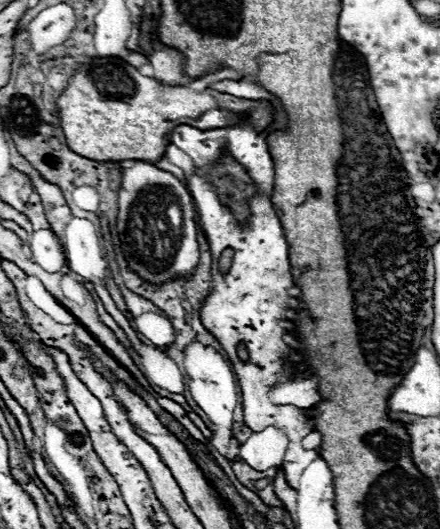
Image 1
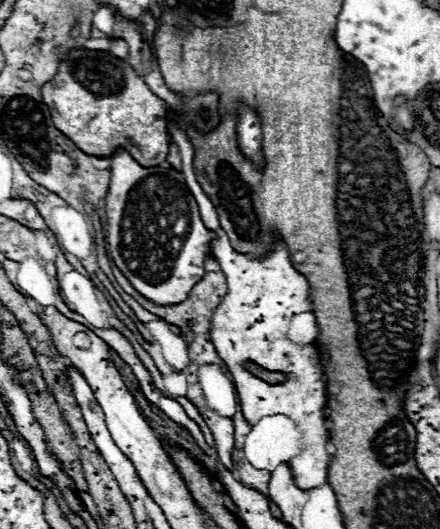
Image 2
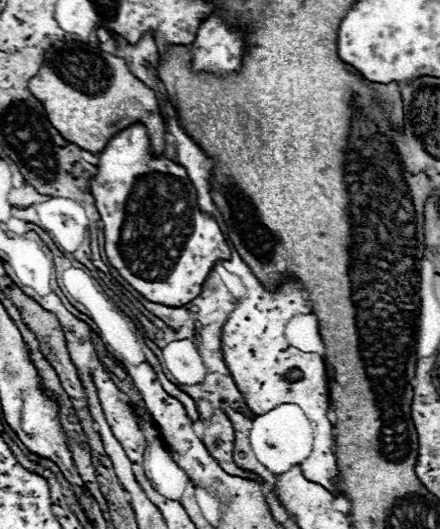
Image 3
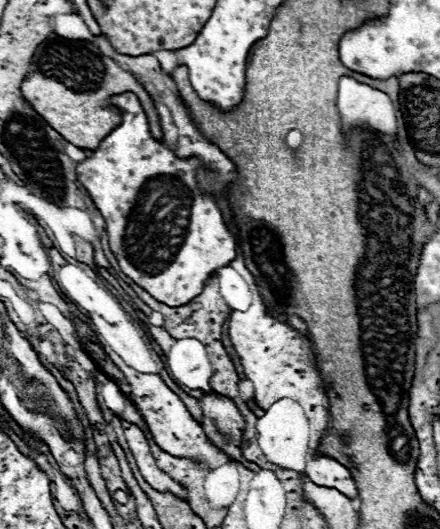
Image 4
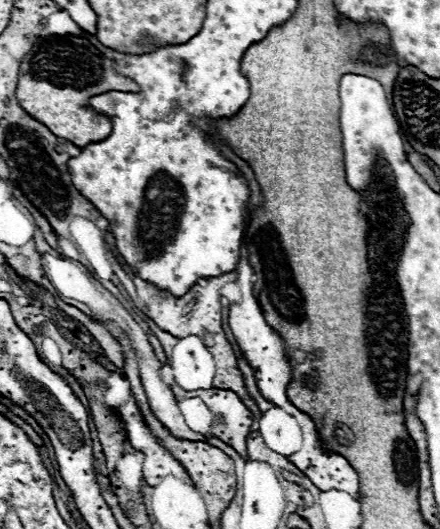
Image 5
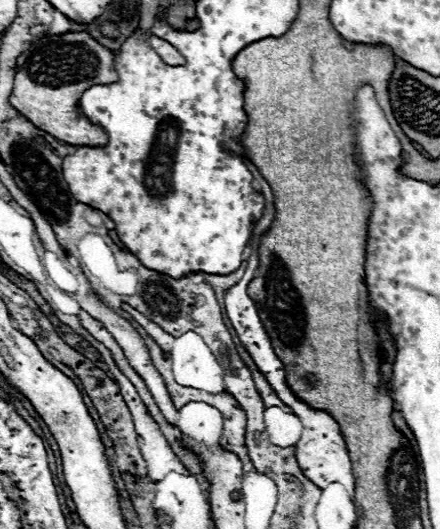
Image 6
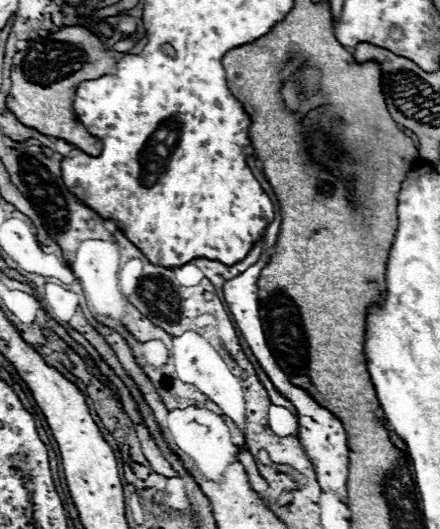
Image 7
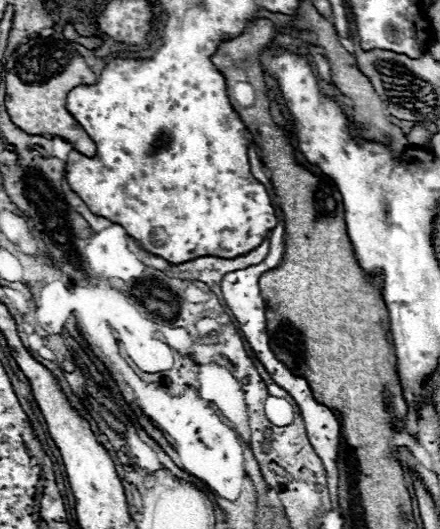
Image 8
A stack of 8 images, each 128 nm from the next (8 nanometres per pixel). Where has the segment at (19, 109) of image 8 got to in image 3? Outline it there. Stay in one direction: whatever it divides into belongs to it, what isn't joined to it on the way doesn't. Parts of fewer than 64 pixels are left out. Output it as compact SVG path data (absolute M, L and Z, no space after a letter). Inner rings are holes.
M62 42L52 46L44 56L40 74L32 78L28 88L44 104L50 124L68 142L80 146L82 150L92 154L102 152L118 132L140 122L148 130L152 154L164 154L166 126L160 114L156 92L142 80L134 78L122 58L100 52L98 46L84 42Z

